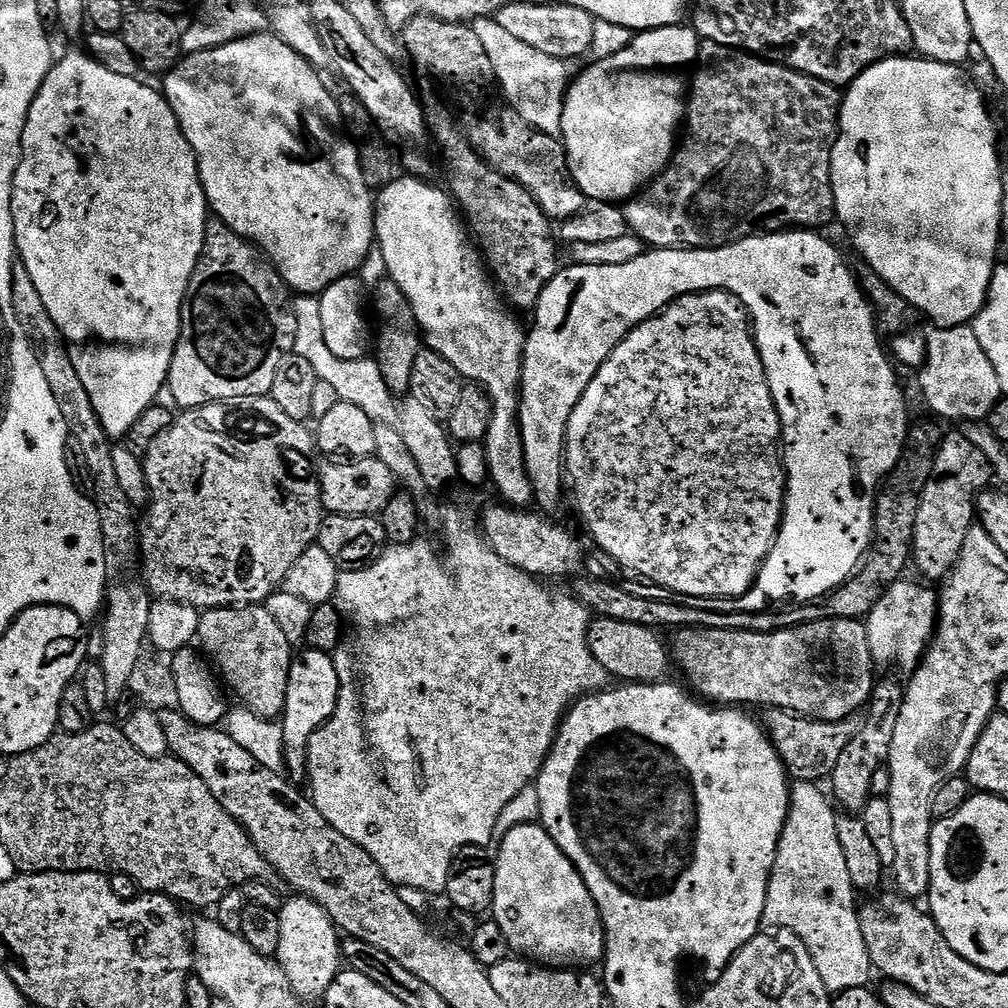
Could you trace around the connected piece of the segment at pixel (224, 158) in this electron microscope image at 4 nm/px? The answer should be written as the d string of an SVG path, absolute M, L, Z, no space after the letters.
M257 34L223 44L220 48L208 48L205 52L193 52L185 55L180 63L163 77L164 85L162 85L162 91L168 100L170 110L174 110L174 114L182 126L182 134L186 134L186 142L190 142L196 155L196 165L200 167L200 181L208 199L211 215L226 226L230 226L230 230L234 230L234 234L238 234L243 240L250 241L265 256L269 257L280 271L280 277L284 279L285 284L296 294L319 294L344 276L359 273L365 260L373 255L376 244L374 192L373 189L366 186L366 178L362 178L360 149L339 127L336 129L332 125L341 123L340 105L337 97L335 95L332 97L324 89L324 80L320 76L323 75L313 68L309 60L299 56L275 34Z

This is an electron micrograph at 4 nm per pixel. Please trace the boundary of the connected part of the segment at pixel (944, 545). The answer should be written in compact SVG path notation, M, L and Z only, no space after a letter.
M956 430L949 436L947 433L941 439L932 476L926 482L926 490L922 490L918 522L914 526L912 539L914 568L916 564L925 581L943 581L951 572L960 558L966 534L974 527L977 495L985 491L993 480L992 467L986 454L982 454L982 450L978 450L978 446L974 446L963 431Z

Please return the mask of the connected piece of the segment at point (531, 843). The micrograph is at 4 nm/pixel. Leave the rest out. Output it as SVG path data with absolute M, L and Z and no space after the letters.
M537 822L527 824L526 826L518 826L515 830L510 830L510 834L506 834L506 838L499 841L498 848L500 848L500 853L495 853L494 856L496 877L494 878L494 902L490 909L490 916L501 927L502 934L505 935L509 949L517 957L530 960L533 964L538 964L546 968L588 970L593 967L591 964L599 965L604 959L604 923L600 921L600 911L590 894L590 890L586 890L586 882L582 882L578 870L572 865L570 858L566 858L566 854L562 854L562 850L554 842L554 838L550 838L550 834L545 830L544 825Z

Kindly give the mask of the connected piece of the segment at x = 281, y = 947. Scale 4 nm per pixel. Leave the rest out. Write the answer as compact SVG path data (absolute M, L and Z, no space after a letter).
M299 894L291 898L293 900L285 899L280 906L280 933L274 959L300 999L311 1002L315 996L316 999L323 997L336 975L342 971L341 937L338 935L336 925L326 914L326 910L322 910L322 906Z

